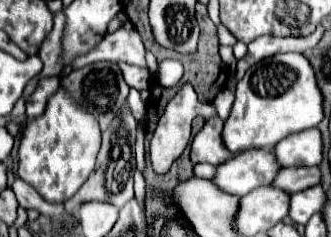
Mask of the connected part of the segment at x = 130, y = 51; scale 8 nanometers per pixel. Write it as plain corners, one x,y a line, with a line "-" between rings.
127,21
119,31
103,35
103,39
89,53
77,55
71,61
71,67
79,69
97,61
127,61
131,65
147,67
141,35
137,33
131,21

